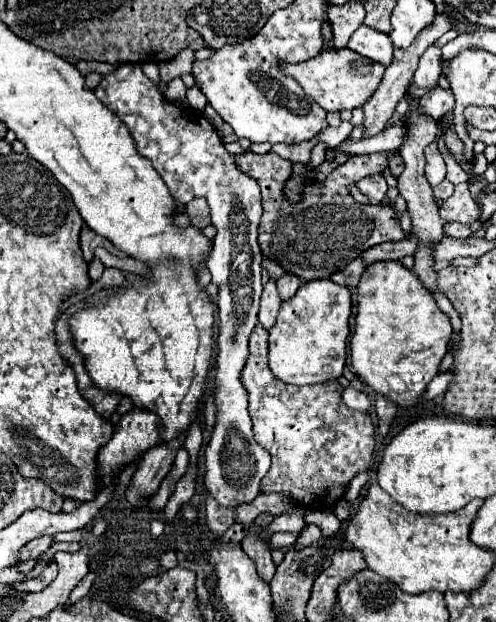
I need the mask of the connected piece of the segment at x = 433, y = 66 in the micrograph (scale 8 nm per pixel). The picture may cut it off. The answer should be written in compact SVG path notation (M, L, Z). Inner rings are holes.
M429 45L419 59L413 83L417 87L435 87L439 75L441 75L441 47Z

